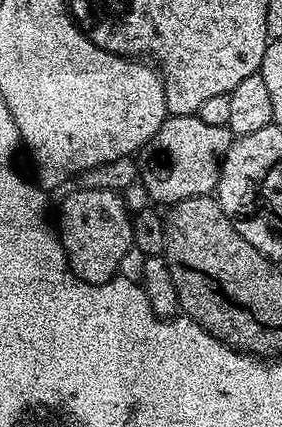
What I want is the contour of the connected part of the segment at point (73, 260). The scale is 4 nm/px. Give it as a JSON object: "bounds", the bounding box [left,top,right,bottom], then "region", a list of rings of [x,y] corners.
{"bounds":[57,188,133,286],"region":[[[75,188],[72,194],[67,194],[59,202],[59,226],[57,222],[57,237],[63,245],[63,254],[67,257],[67,267],[75,273],[82,282],[91,286],[100,286],[119,273],[121,256],[133,248],[131,241],[131,219],[129,206],[123,202],[120,195],[113,190],[85,190]]]}

